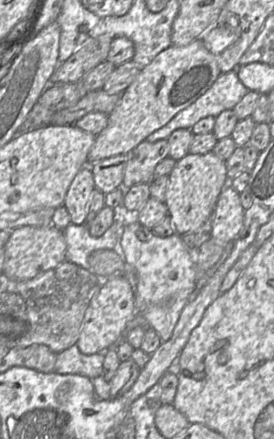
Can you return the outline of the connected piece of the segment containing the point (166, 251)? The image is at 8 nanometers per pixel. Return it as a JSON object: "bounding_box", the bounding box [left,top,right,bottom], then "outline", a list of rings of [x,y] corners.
{"bounding_box":[119,217,195,342],"outline":[[[130,217],[125,219],[119,247],[125,255],[128,266],[134,269],[137,276],[137,282],[134,286],[136,314],[141,316],[145,327],[154,329],[160,340],[165,342],[171,337],[183,308],[195,290],[195,266],[192,251],[187,249],[181,235],[174,233],[168,237],[159,237],[152,230]]]}

